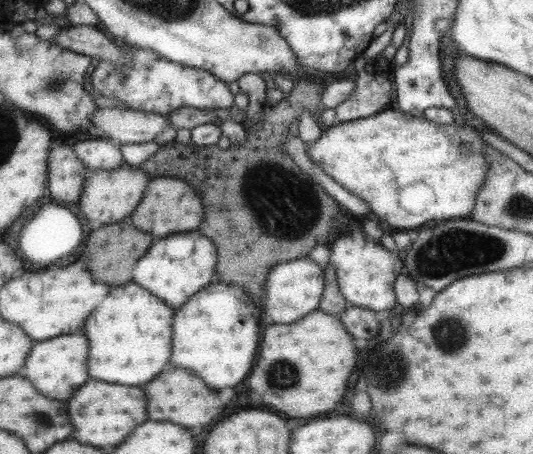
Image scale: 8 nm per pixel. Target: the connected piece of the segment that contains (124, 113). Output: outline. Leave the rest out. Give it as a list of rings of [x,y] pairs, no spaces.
[[[98,108],[89,119],[94,132],[119,144],[151,142],[171,126],[169,117],[161,114],[121,108]]]

